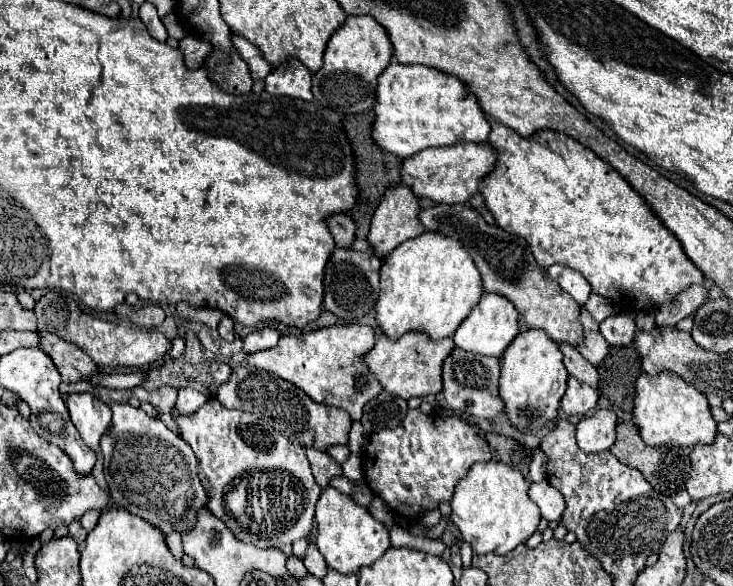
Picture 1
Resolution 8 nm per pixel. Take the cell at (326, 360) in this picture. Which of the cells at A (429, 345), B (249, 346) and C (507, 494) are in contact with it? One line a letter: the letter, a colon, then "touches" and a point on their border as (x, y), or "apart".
A: touches (370, 369)
B: touches (265, 349)
C: apart

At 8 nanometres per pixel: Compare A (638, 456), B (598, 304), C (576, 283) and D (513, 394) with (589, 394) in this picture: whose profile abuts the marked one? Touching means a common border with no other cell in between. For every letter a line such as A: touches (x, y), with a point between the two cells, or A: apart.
A: apart
B: apart
C: apart
D: touches (563, 392)

